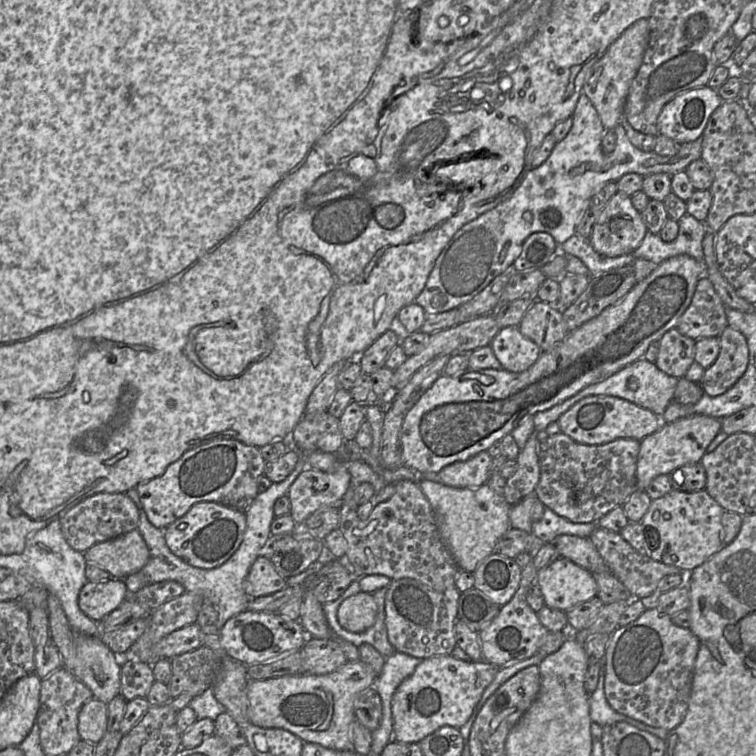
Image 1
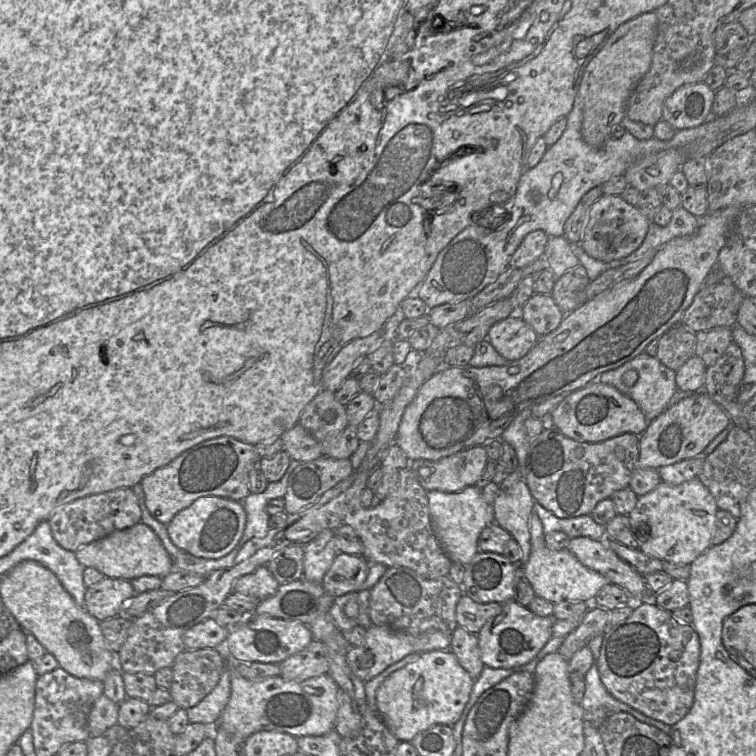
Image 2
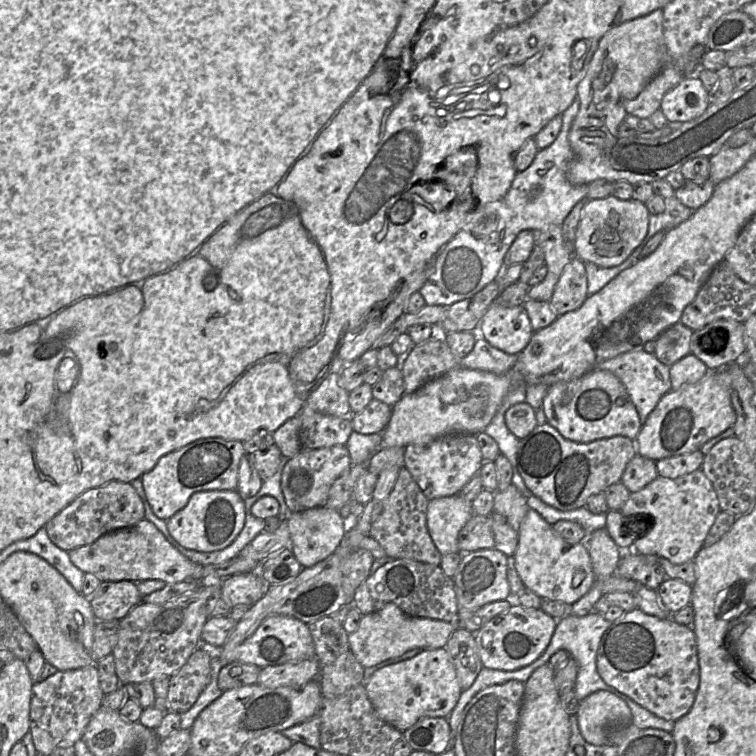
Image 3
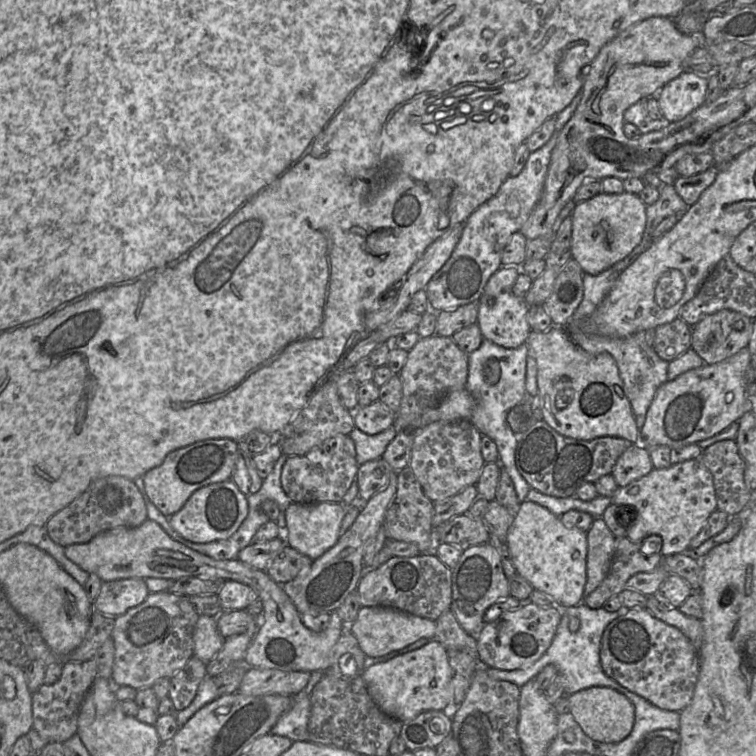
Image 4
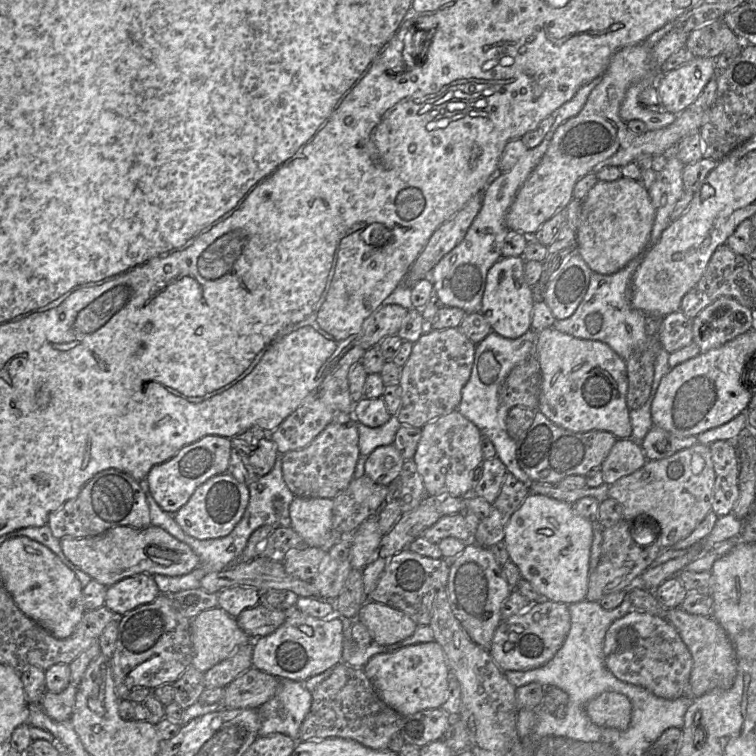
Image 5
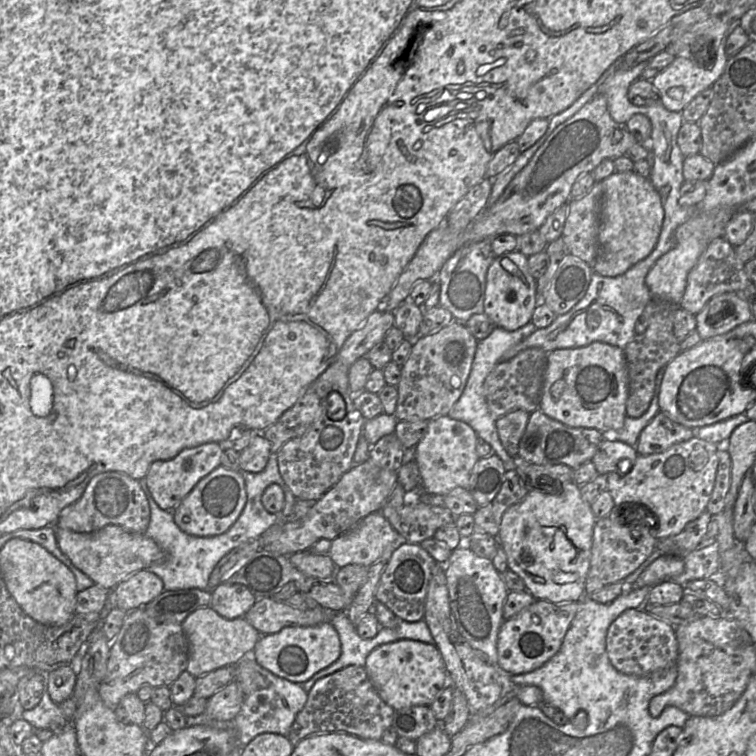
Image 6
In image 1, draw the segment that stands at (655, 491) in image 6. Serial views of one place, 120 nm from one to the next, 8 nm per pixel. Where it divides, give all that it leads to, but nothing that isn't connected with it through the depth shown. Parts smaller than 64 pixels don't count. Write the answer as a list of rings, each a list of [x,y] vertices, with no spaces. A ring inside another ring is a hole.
[[[672,489],[652,500],[640,523],[644,527],[646,555],[653,560],[679,568],[683,574],[709,560],[725,544],[721,517],[724,509],[706,489],[686,492]]]

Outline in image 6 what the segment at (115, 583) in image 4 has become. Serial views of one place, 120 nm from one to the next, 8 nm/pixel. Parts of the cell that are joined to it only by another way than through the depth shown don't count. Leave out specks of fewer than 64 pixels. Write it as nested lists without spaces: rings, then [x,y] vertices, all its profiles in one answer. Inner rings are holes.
[[[148,568],[133,573],[111,590],[114,606],[125,612],[143,608],[162,592],[162,579]]]

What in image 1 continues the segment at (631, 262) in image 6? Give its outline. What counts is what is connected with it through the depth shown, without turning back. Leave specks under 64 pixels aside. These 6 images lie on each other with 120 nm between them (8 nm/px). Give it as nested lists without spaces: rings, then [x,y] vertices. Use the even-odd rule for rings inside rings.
[[[618,191],[595,221],[589,242],[603,256],[631,254],[641,244],[647,228],[630,196]]]

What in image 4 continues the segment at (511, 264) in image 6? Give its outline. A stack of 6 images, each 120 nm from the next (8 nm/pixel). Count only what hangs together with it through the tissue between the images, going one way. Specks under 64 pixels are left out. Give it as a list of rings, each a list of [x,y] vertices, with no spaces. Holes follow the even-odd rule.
[[[502,266],[489,278],[479,302],[478,325],[483,339],[505,348],[518,348],[526,343],[532,328],[529,323],[529,305],[523,298],[514,295],[513,287],[521,269]]]

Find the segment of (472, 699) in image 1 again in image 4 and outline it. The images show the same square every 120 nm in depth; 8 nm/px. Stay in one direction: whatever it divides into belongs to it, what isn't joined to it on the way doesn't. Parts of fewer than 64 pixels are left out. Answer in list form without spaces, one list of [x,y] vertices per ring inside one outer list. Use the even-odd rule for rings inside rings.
[[[430,640],[419,649],[366,668],[363,680],[375,704],[386,715],[401,722],[412,720],[426,711],[443,711],[452,706],[452,671],[448,652],[437,640]]]

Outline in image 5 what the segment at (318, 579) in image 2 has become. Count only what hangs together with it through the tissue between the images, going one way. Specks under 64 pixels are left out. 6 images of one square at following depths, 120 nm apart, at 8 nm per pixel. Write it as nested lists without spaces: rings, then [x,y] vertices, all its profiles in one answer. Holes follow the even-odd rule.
[[[295,497],[289,505],[291,528],[307,547],[322,548],[330,539],[333,500]]]

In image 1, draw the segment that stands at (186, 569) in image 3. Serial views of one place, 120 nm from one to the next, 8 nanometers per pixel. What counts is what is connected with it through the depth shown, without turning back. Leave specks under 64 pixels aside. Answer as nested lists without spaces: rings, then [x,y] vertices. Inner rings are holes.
[[[138,529],[94,544],[83,554],[87,563],[101,567],[114,579],[139,572],[150,558],[149,548]]]

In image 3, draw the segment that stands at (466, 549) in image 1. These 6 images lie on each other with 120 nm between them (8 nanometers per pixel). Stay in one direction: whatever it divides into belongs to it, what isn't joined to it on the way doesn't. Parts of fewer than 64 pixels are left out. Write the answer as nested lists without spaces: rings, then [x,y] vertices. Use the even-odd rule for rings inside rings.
[[[460,495],[429,500],[427,527],[441,555],[460,552],[458,534],[473,515],[472,502]]]

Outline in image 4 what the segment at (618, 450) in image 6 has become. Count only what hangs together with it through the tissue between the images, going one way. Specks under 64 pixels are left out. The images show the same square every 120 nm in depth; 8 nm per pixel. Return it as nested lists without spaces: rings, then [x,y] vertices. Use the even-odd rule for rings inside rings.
[[[630,444],[617,459],[612,475],[619,487],[642,478],[654,468],[649,449],[642,444]]]

